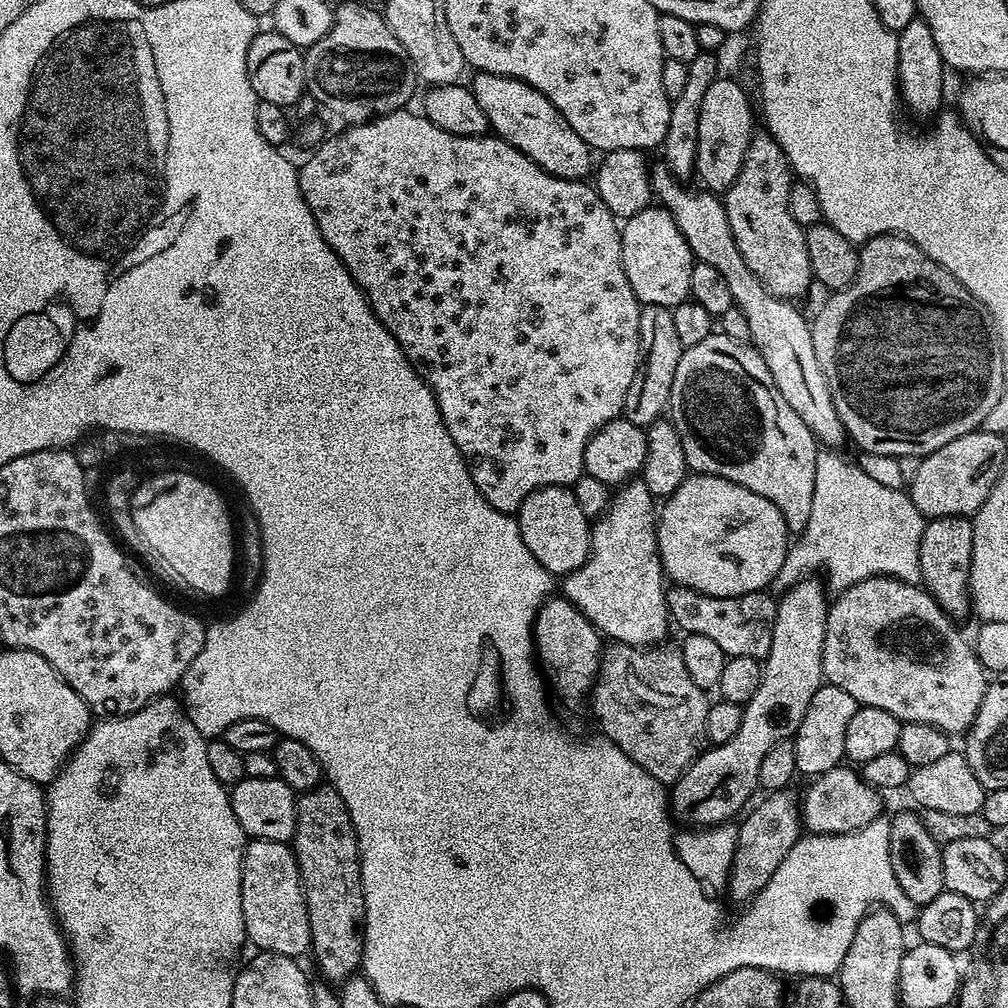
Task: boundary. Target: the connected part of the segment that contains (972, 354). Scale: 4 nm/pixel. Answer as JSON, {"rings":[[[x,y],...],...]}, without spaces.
{"rings":[[[875,236],[870,238],[859,249],[857,274],[848,287],[840,291],[833,291],[820,308],[816,317],[811,317],[812,341],[814,354],[818,357],[818,366],[822,366],[822,374],[826,374],[830,394],[834,398],[834,410],[842,422],[847,439],[853,440],[864,452],[872,456],[916,456],[923,458],[929,456],[934,450],[942,450],[946,442],[954,442],[954,438],[962,438],[962,434],[975,432],[981,427],[986,418],[998,406],[1002,394],[1006,391],[1006,373],[1002,370],[1002,350],[1000,349],[1000,336],[996,326],[992,323],[992,315],[950,274],[946,269],[940,268],[914,242],[905,236]]]}

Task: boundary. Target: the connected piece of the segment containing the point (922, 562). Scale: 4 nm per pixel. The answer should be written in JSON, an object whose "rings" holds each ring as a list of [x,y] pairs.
{"rings":[[[947,516],[928,520],[925,525],[924,533],[921,536],[919,533],[916,548],[919,579],[941,610],[952,617],[953,621],[960,622],[964,615],[969,615],[972,606],[972,593],[968,586],[974,542],[972,521],[966,516]]]}

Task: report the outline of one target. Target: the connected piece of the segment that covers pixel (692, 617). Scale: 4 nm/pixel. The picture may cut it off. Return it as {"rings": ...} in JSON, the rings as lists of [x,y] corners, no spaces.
{"rings":[[[672,586],[667,589],[668,614],[673,625],[681,628],[681,633],[702,634],[722,646],[724,655],[745,656],[763,661],[770,650],[774,618],[776,617],[775,599],[771,600],[767,591],[751,592],[745,596],[718,598],[707,596],[698,590]]]}

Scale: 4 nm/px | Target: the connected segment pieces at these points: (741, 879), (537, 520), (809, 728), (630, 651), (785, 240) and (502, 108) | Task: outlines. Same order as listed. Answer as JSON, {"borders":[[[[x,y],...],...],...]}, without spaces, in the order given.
{"borders":[[[[787,787],[777,792],[767,793],[763,797],[765,800],[761,804],[753,803],[747,809],[743,819],[739,821],[736,830],[736,849],[732,859],[732,874],[730,877],[731,899],[733,896],[736,900],[751,902],[766,886],[766,882],[770,882],[774,870],[778,870],[778,866],[782,866],[782,858],[786,858],[786,854],[790,854],[792,847],[800,841],[802,835],[802,800],[797,793],[795,796],[792,791],[791,787]]],[[[546,486],[531,492],[515,513],[518,526],[522,530],[522,542],[530,549],[530,554],[554,578],[569,576],[582,562],[586,562],[592,545],[592,530],[578,498],[574,498],[571,487]]],[[[827,682],[821,684],[814,698],[810,698],[806,718],[802,718],[802,726],[798,726],[794,737],[796,771],[801,777],[815,778],[826,774],[826,770],[841,767],[845,759],[846,726],[850,726],[850,718],[854,718],[857,707],[856,700],[850,698],[846,690],[838,690],[838,686]]],[[[613,643],[612,649],[603,653],[600,672],[592,685],[590,705],[600,723],[599,731],[609,740],[613,740],[646,774],[658,778],[665,786],[675,785],[680,775],[695,762],[706,748],[706,714],[710,703],[709,693],[694,686],[690,674],[686,674],[686,662],[682,662],[679,647],[649,646],[631,648],[629,644]]],[[[760,130],[753,135],[746,158],[742,162],[742,170],[738,170],[738,178],[734,178],[728,191],[723,193],[722,203],[730,222],[730,230],[734,234],[734,242],[738,242],[738,250],[742,250],[742,258],[746,258],[746,266],[750,266],[754,274],[758,274],[762,286],[766,286],[770,294],[796,302],[799,301],[799,296],[807,294],[814,279],[810,255],[807,254],[805,229],[800,228],[790,215],[790,186],[793,183],[794,173],[786,154],[782,154],[782,146],[778,146],[778,142],[767,131]]],[[[476,72],[470,81],[474,98],[478,98],[478,106],[482,106],[482,114],[486,114],[489,129],[501,136],[510,146],[514,146],[526,158],[530,158],[542,170],[551,176],[563,180],[584,180],[593,171],[594,152],[586,141],[578,138],[562,118],[562,114],[534,86],[522,82],[518,78],[510,78],[502,74]]]]}

